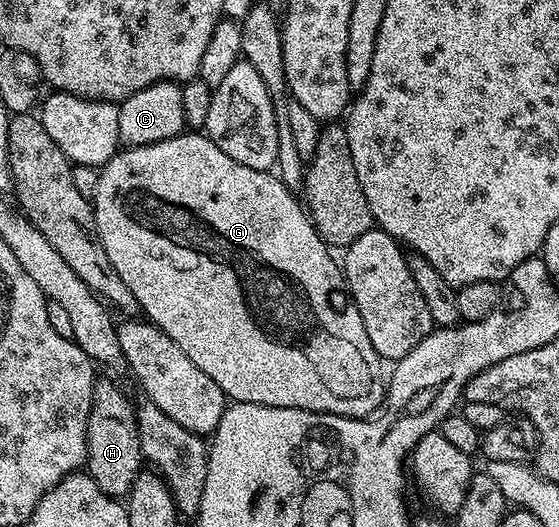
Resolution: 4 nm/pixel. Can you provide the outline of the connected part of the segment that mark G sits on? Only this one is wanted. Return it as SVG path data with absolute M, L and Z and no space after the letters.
M184 131L179 136L165 139L161 143L120 148L119 152L111 156L107 164L102 166L97 191L93 198L93 208L95 211L95 230L99 232L99 242L105 247L105 255L109 255L109 263L113 263L113 271L117 271L117 275L121 275L121 283L125 283L125 287L129 287L129 291L133 291L133 299L137 299L142 316L161 331L165 331L165 335L169 335L169 339L173 339L173 343L177 343L177 347L181 347L181 351L185 351L185 355L189 355L189 359L193 359L193 363L197 363L197 367L201 367L201 371L205 371L205 375L209 375L213 379L213 383L217 383L217 387L221 387L224 397L235 403L268 405L278 409L308 409L314 413L332 413L338 417L367 419L372 416L371 408L378 401L380 404L385 393L384 362L377 355L377 351L373 351L373 343L369 343L369 335L363 326L359 309L349 300L348 294L345 292L345 278L340 262L336 258L335 261L331 258L332 250L319 238L319 232L315 230L315 225L307 216L307 210L301 204L300 198L296 194L290 193L286 183L279 180L274 172L245 167L241 163L237 163L237 159L229 159L229 155L225 155L225 151L221 151L221 147L217 147L217 143L213 143L211 138L202 132Z

